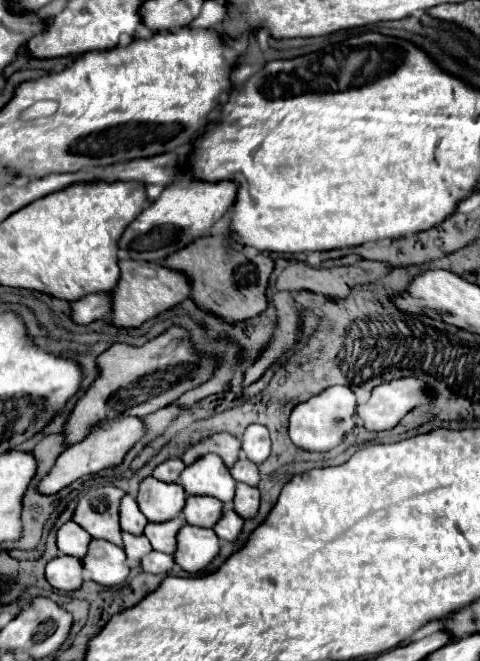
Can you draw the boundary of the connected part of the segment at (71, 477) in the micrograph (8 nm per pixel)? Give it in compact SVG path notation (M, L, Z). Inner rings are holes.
M116 418L116 420L102 420L102 424L98 424L98 428L90 428L88 436L74 444L74 446L68 446L54 462L54 466L50 468L50 472L38 482L38 492L40 494L56 494L58 490L62 490L64 486L68 486L70 482L82 478L84 474L94 474L94 472L100 472L108 466L116 466L122 462L124 454L128 452L128 448L132 444L136 444L144 434L144 424L140 418Z

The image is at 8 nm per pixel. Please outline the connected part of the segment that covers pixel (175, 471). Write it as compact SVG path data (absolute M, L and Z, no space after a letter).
M168 458L160 466L154 468L152 476L162 482L176 482L182 470L184 470L184 462L180 458Z

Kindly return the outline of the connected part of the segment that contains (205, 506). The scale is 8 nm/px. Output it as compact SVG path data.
M188 496L186 506L182 508L182 516L192 526L214 528L218 518L222 516L224 504L214 500L212 496Z

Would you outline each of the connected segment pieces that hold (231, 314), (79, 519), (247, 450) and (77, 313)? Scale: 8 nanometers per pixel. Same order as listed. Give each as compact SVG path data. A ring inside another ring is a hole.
M228 234L200 238L190 246L170 254L164 264L168 268L186 272L186 276L190 276L190 286L192 286L190 298L200 310L214 314L228 324L238 324L266 310L268 306L266 284L268 284L268 276L274 270L274 262L262 254L256 254L254 258L248 260L246 256L240 256L234 248L226 248L222 244L224 240L228 240Z
M116 486L88 488L74 510L72 520L92 538L110 540L122 546L122 528L118 522L118 504L124 492Z
M250 424L246 432L242 434L242 450L248 460L260 464L270 456L270 438L266 432L266 426L262 424Z
M100 292L100 294L88 294L74 304L70 304L70 316L78 326L86 326L94 320L106 318L112 310L110 304L110 294Z

